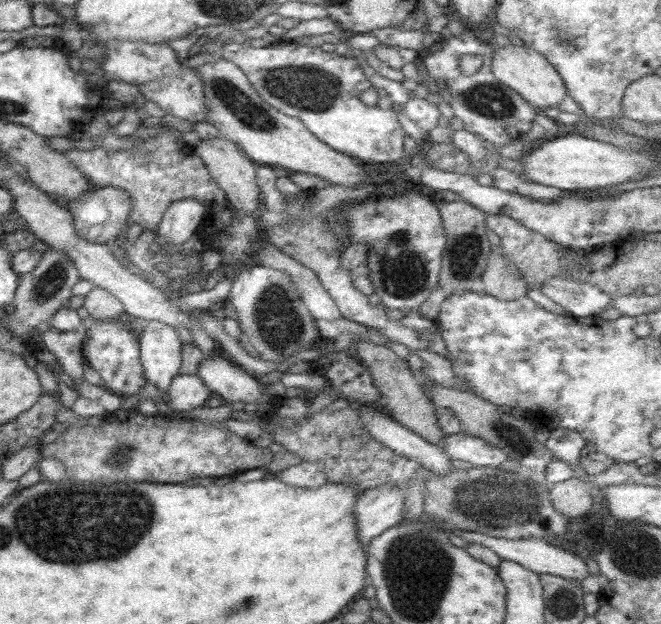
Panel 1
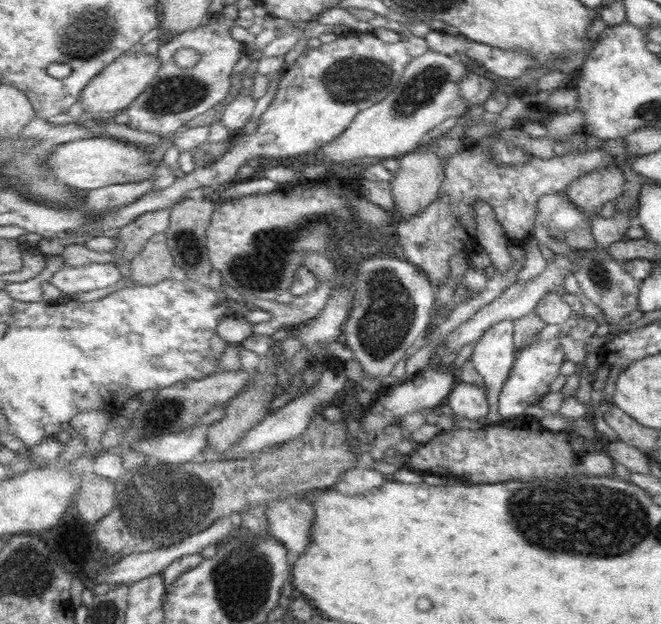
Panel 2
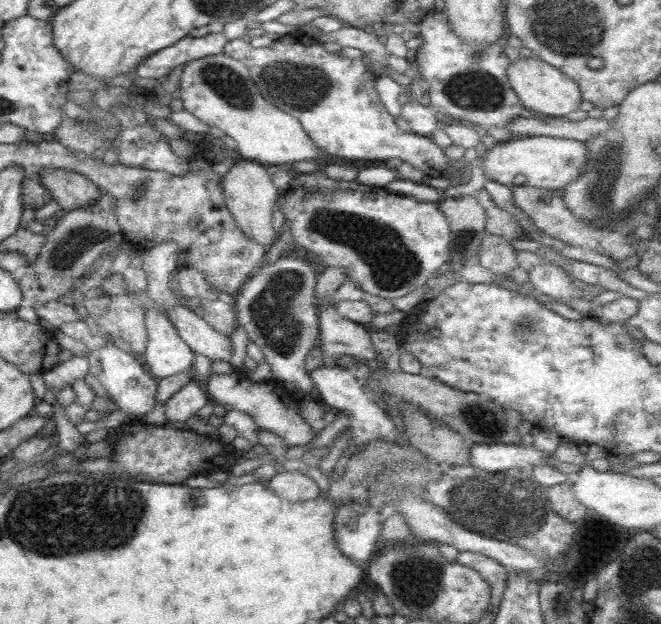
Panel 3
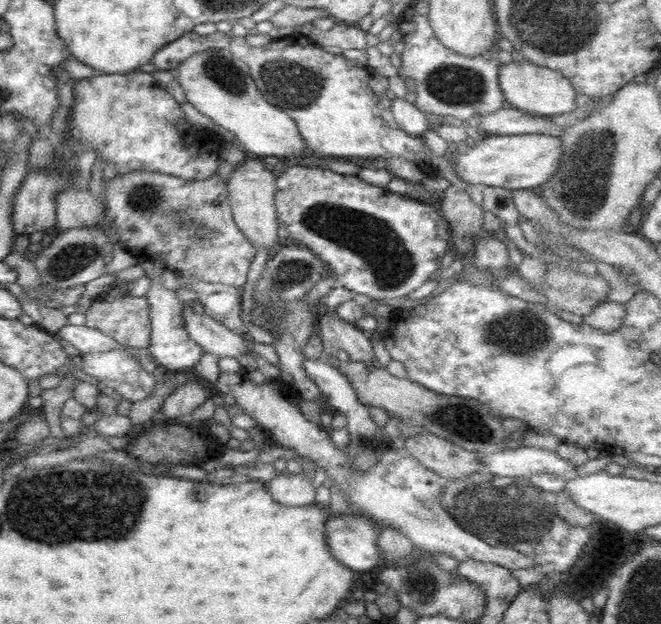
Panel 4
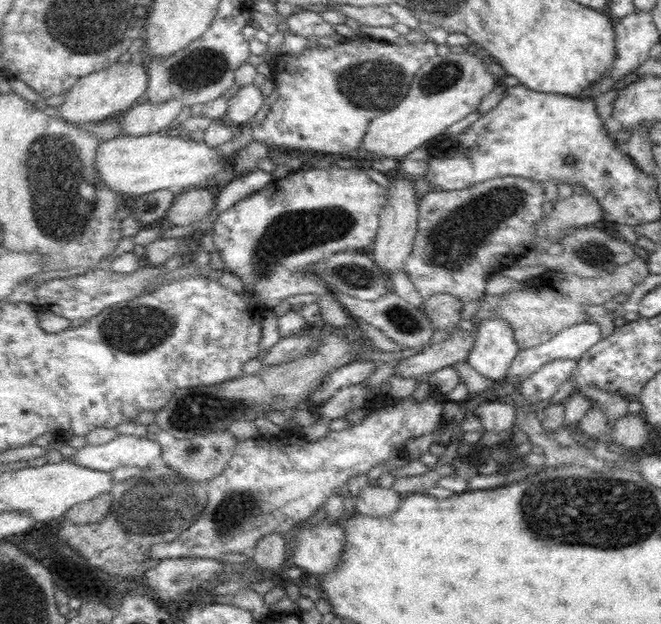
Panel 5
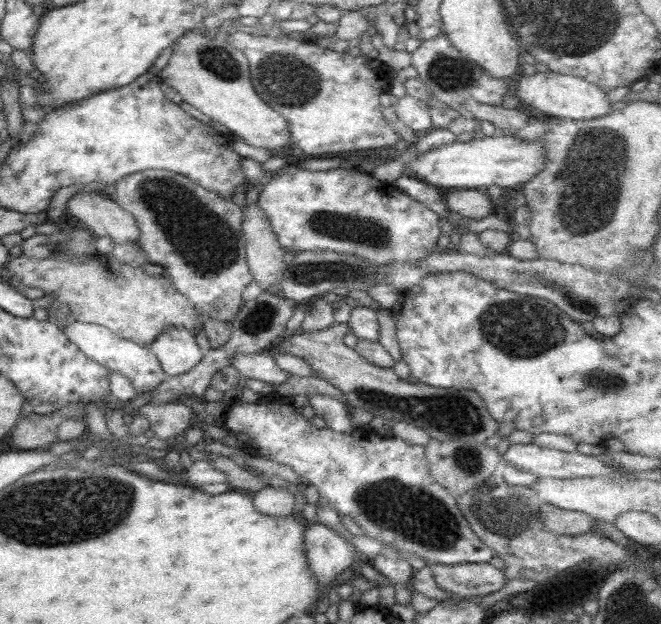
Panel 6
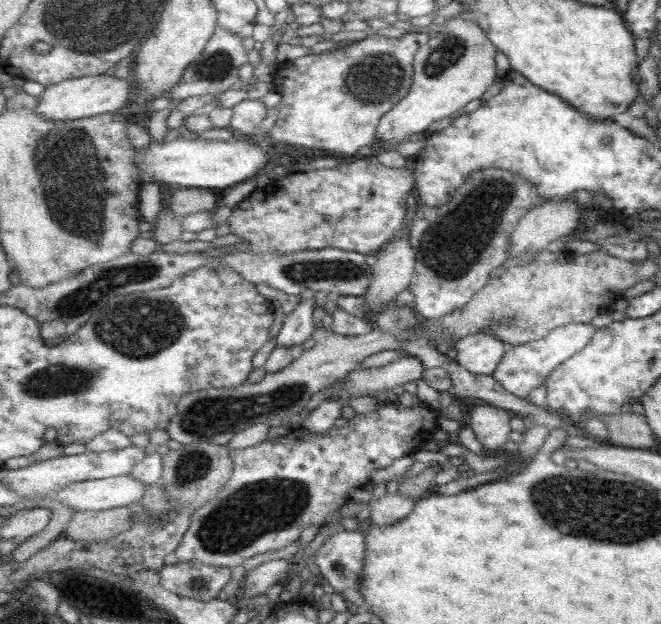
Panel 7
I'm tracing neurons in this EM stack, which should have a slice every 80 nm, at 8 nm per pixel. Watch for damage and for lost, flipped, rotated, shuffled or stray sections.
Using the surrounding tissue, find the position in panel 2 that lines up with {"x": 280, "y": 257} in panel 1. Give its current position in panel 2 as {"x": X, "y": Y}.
{"x": 384, "y": 250}

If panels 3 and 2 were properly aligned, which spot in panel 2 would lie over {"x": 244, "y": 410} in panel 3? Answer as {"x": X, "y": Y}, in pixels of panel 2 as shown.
{"x": 414, "y": 414}

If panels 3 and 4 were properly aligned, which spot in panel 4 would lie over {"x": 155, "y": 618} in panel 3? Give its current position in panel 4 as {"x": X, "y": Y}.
{"x": 161, "y": 614}

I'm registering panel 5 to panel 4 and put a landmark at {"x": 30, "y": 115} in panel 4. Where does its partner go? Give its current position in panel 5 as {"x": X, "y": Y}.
{"x": 632, "y": 128}

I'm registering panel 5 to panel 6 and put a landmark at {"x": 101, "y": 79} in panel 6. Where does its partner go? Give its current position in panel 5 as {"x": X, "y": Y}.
{"x": 557, "y": 85}

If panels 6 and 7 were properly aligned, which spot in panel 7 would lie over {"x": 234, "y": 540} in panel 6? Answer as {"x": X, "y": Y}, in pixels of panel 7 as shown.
{"x": 426, "y": 540}

